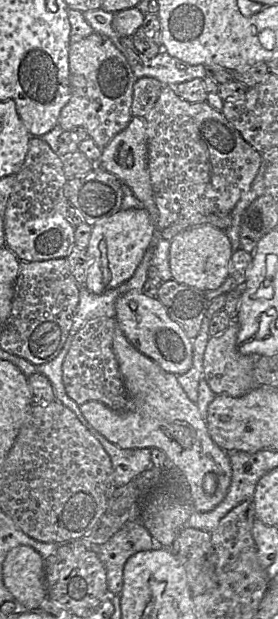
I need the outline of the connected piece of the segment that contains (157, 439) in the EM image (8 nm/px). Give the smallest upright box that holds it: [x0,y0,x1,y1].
[79,325,232,512]

